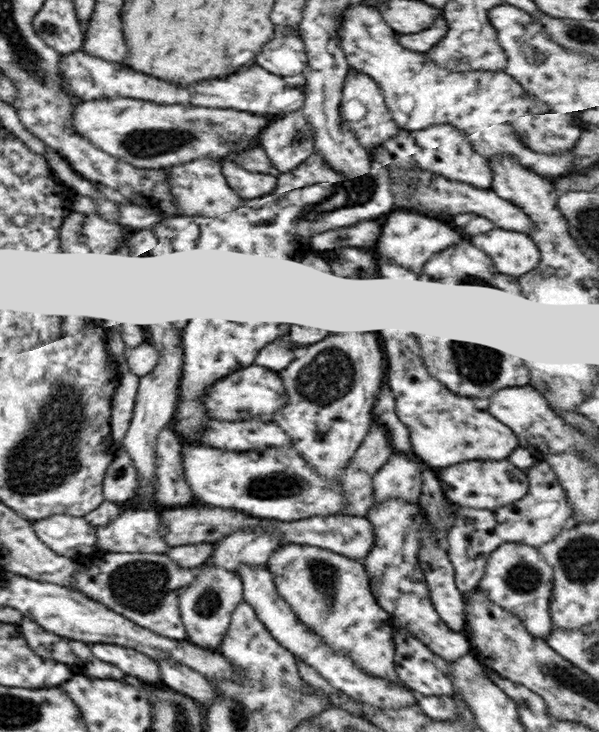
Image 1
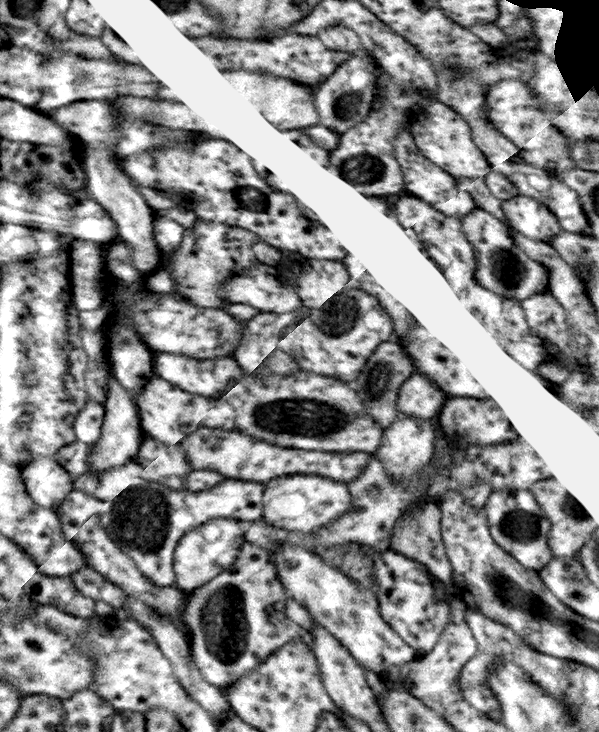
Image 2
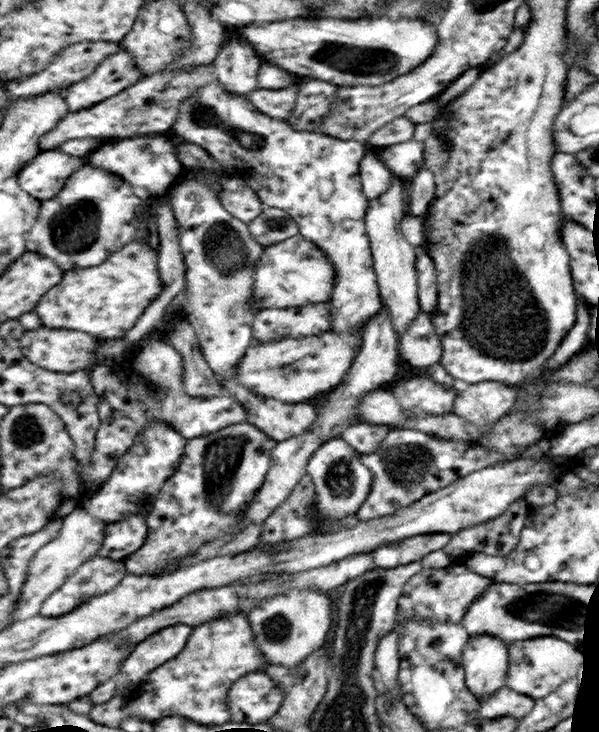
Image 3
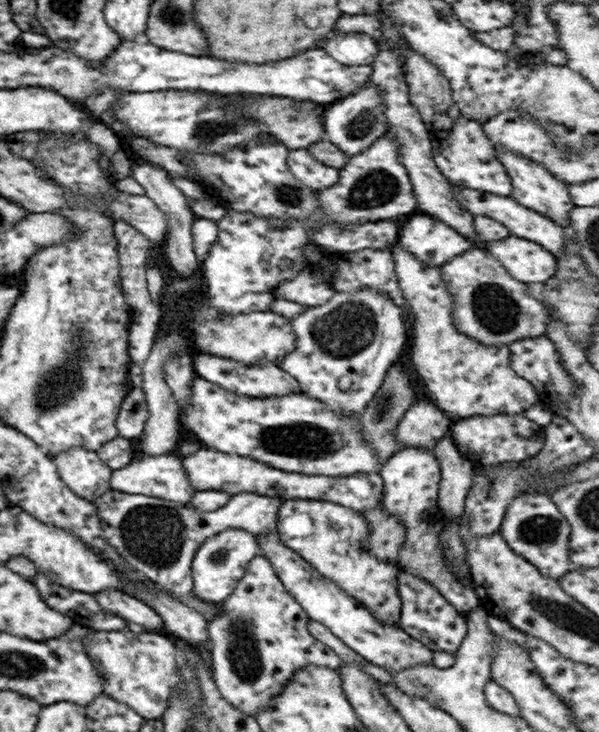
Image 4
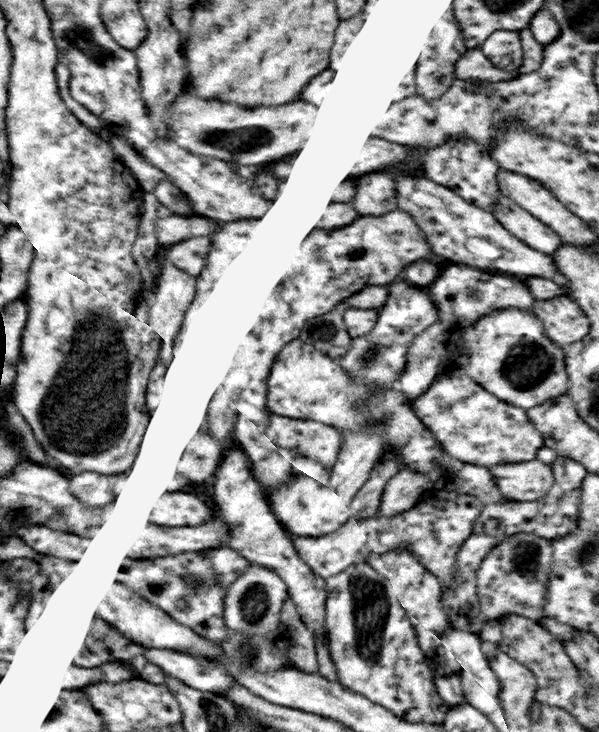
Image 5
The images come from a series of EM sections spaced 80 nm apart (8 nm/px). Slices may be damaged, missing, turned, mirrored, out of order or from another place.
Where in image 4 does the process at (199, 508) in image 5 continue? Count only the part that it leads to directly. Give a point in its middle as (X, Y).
(164, 476)

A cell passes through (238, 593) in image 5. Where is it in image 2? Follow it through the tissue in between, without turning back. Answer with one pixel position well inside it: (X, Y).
(200, 556)

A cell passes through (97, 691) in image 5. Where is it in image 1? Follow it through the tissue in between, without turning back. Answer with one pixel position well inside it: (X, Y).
(113, 710)

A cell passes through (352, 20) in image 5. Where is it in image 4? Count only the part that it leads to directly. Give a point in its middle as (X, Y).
(350, 49)

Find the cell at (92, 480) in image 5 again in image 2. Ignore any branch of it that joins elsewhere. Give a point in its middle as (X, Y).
(46, 481)

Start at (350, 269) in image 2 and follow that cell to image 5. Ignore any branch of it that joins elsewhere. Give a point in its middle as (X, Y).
(476, 427)

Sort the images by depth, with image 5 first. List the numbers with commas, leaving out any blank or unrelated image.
5, 3, 1, 4, 2

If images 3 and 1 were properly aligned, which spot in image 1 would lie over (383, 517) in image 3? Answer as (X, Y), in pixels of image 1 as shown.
(161, 634)

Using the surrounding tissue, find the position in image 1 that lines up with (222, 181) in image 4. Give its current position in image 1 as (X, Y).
(162, 191)

